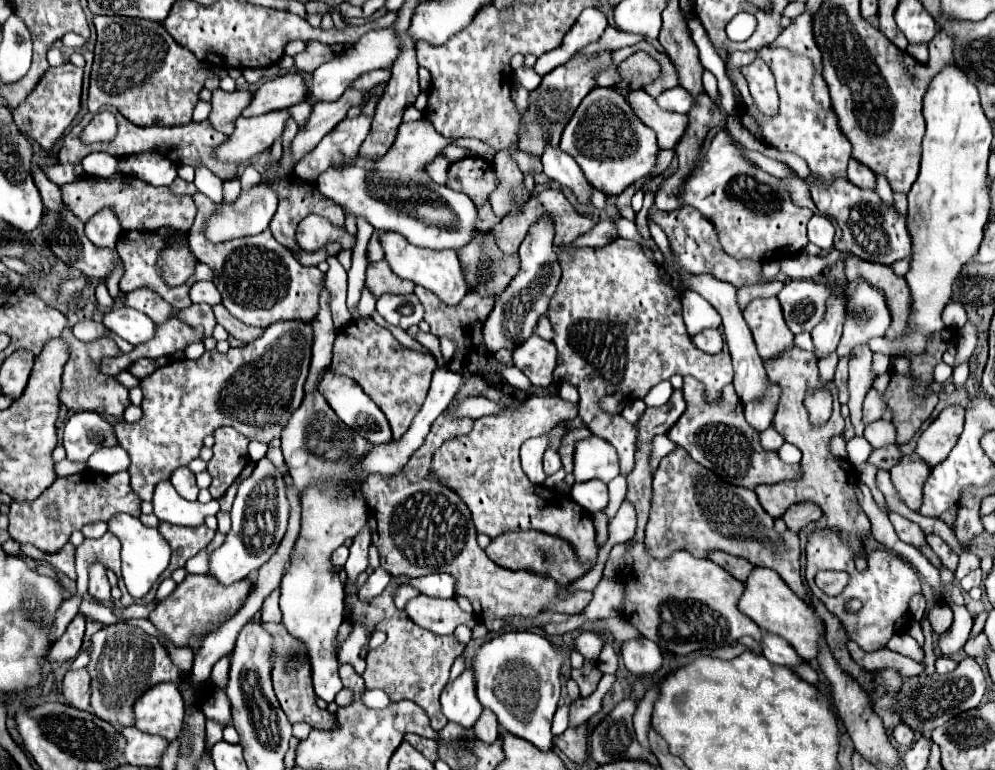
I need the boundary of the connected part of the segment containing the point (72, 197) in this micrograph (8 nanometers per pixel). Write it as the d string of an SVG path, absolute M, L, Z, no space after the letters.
M115 174L111 178L81 178L77 182L61 186L63 204L83 222L87 222L95 212L103 208L115 210L117 218L121 220L123 230L139 230L139 232L153 232L157 228L169 227L187 232L195 220L195 204L191 196L171 194L167 186L151 186L147 182L139 182L139 178L129 174Z

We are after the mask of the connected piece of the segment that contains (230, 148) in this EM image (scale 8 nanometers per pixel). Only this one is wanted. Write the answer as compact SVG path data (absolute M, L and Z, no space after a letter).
M287 110L267 112L255 118L237 118L235 132L215 150L215 156L223 162L247 164L251 156L273 146L273 142L283 134L289 118L291 114Z

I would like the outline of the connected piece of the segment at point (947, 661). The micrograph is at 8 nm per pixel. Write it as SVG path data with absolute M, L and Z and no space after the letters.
M941 656L941 658L935 660L935 672L937 672L937 674L947 674L947 672L951 672L951 670L955 670L955 668L957 668L957 660L953 660L953 658Z

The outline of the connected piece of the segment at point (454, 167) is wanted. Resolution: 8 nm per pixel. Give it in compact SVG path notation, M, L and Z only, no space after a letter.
M463 158L449 166L447 170L447 188L465 192L477 206L479 222L477 228L481 232L491 230L495 224L499 224L499 218L493 214L489 206L489 194L497 186L497 178L491 170L491 164L481 158Z

